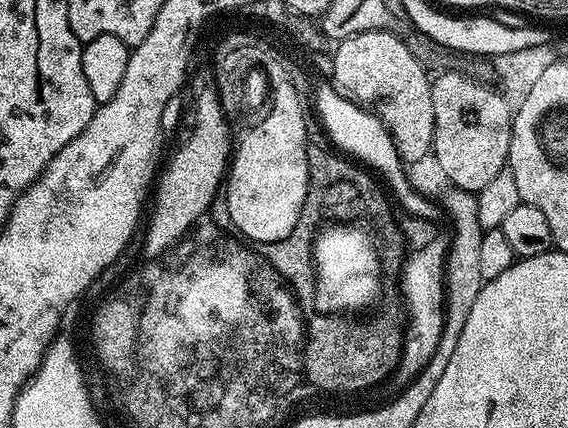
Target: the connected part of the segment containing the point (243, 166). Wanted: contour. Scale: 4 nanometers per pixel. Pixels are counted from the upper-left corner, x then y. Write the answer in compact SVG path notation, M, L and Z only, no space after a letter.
M280 85L276 92L276 109L272 109L272 117L244 141L244 149L234 149L230 161L230 172L226 177L226 193L228 189L228 217L236 224L237 234L245 233L247 240L281 241L294 231L294 223L298 223L298 215L302 211L302 203L308 190L308 147L310 129L300 124L300 105L298 98L292 97L292 89L288 85Z

